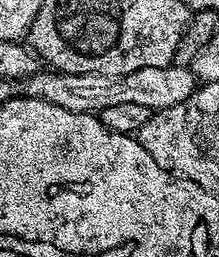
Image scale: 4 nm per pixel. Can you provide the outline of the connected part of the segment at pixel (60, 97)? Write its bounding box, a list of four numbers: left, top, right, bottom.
[26,65,197,114]

